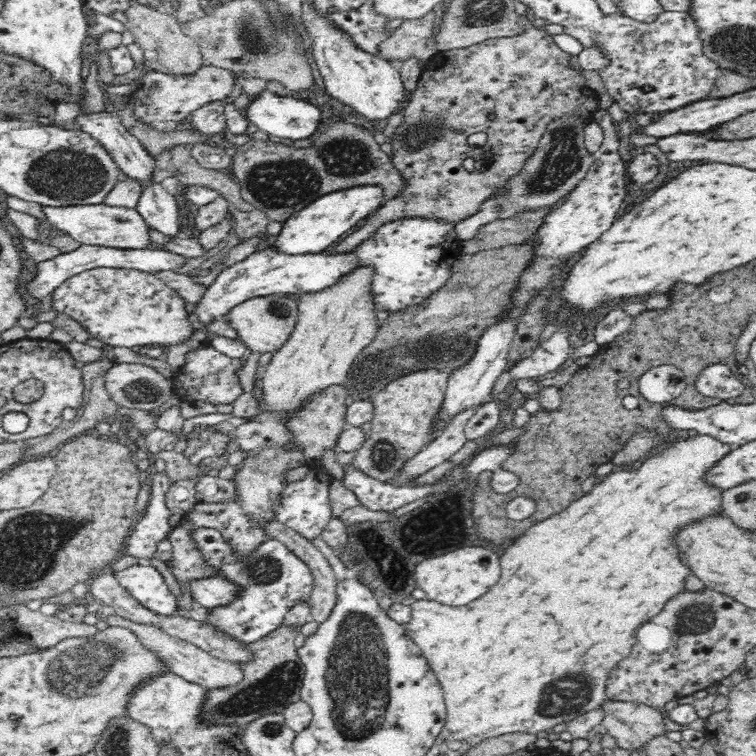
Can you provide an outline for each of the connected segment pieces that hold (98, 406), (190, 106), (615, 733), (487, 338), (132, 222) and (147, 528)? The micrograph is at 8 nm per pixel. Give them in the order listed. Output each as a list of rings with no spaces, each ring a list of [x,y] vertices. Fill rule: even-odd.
[[[104,344],[100,349],[102,350],[102,354],[104,354],[104,358],[102,358],[102,360],[96,360],[96,362],[85,363],[80,370],[82,372],[84,392],[82,392],[82,404],[75,409],[75,417],[70,421],[63,419],[62,424],[57,426],[50,434],[27,439],[29,447],[25,452],[24,461],[40,456],[40,454],[51,454],[51,451],[59,445],[62,445],[68,438],[75,437],[81,432],[84,432],[84,430],[92,429],[96,424],[100,424],[100,422],[104,422],[106,418],[110,418],[112,414],[118,413],[118,410],[120,410],[122,406],[111,397],[105,383],[106,372],[117,364],[116,356],[109,345]]]
[[[204,64],[199,70],[192,75],[168,75],[157,71],[151,71],[143,79],[143,83],[137,89],[131,92],[130,102],[134,106],[134,115],[150,124],[158,131],[170,133],[180,127],[182,120],[186,119],[191,113],[198,108],[215,101],[225,101],[229,94],[234,90],[236,74],[233,71],[222,69],[218,66]]]
[[[606,701],[600,707],[605,712],[602,724],[606,728],[606,732],[614,737],[618,748],[622,748],[622,750],[643,752],[645,746],[650,744],[654,737],[661,737],[666,732],[666,724],[664,724],[666,713],[662,709],[634,701]]]
[[[514,309],[513,313],[510,313],[504,322],[498,321],[496,325],[489,326],[478,339],[474,358],[466,366],[454,370],[449,375],[444,402],[445,421],[441,422],[441,428],[444,428],[448,424],[448,420],[456,412],[462,412],[468,406],[483,405],[492,400],[490,392],[492,392],[498,376],[508,369],[509,363],[507,357],[509,356],[510,342],[512,342],[512,336],[514,336],[514,318],[518,318],[518,309]]]
[[[100,203],[88,206],[70,206],[65,209],[55,209],[46,206],[43,209],[46,220],[56,229],[64,230],[81,244],[106,247],[108,249],[148,249],[152,248],[150,241],[150,225],[135,209],[108,206]]]
[[[166,471],[154,474],[149,505],[139,516],[134,532],[129,536],[126,555],[131,555],[144,563],[155,557],[158,542],[166,539],[172,529],[173,512],[165,503],[165,494],[171,484],[173,482]]]

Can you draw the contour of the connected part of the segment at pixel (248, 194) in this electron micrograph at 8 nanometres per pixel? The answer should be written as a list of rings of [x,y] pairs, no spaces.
[[[346,120],[330,121],[326,126],[322,125],[322,132],[314,134],[310,141],[310,148],[296,150],[292,145],[285,146],[276,142],[251,140],[236,148],[236,154],[231,156],[232,166],[228,171],[239,183],[241,197],[256,209],[264,212],[270,221],[279,221],[283,224],[294,212],[302,210],[304,206],[318,200],[320,196],[353,186],[377,183],[384,186],[384,196],[387,199],[388,196],[390,198],[400,196],[409,185],[404,175],[399,173],[397,166],[394,166],[391,157],[380,150],[372,132],[363,127],[348,123]]]

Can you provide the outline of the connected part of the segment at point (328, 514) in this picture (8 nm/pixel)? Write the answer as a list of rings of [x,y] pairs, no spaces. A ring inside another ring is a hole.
[[[320,463],[310,465],[307,475],[295,483],[290,483],[284,492],[284,501],[277,509],[277,520],[288,528],[294,529],[304,538],[312,540],[320,536],[333,517],[332,507],[329,501],[328,484],[332,477]]]

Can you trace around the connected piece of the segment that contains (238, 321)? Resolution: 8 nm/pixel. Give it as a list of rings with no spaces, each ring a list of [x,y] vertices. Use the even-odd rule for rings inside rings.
[[[273,294],[265,297],[256,297],[238,306],[235,306],[227,316],[229,325],[236,330],[242,343],[254,352],[278,352],[284,346],[298,322],[298,299],[295,296]]]

